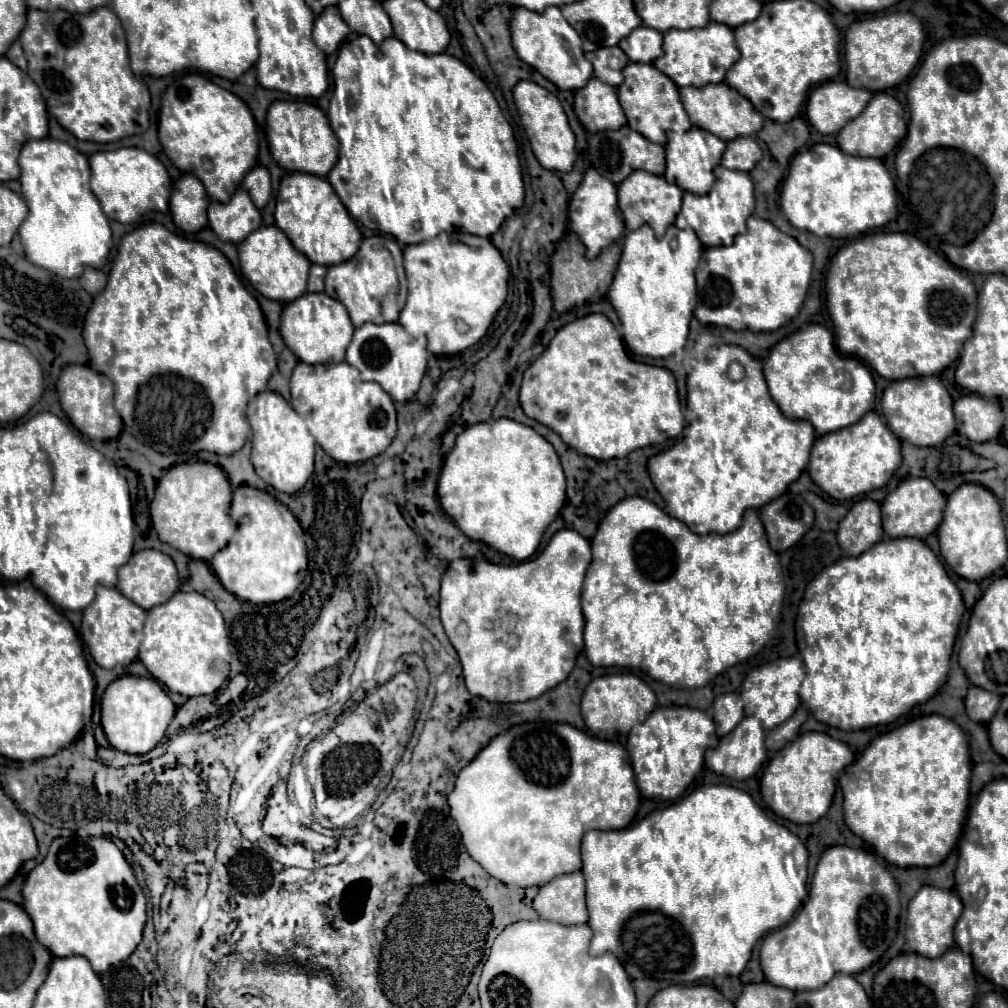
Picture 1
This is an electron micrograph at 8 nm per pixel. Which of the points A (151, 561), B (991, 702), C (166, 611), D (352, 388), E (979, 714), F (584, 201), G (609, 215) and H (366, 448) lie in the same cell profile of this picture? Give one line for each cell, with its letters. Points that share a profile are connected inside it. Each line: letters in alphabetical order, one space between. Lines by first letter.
A
B E
C
D H
F G

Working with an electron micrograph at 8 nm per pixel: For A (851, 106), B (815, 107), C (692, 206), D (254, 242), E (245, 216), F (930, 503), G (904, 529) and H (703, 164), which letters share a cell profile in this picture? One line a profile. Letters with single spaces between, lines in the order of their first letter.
A B
C
D
E
F G
H

